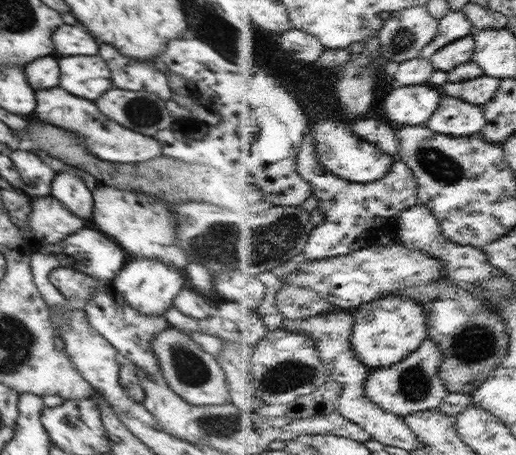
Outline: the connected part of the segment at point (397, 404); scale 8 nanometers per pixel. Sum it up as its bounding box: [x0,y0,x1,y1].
[366,337,450,416]

